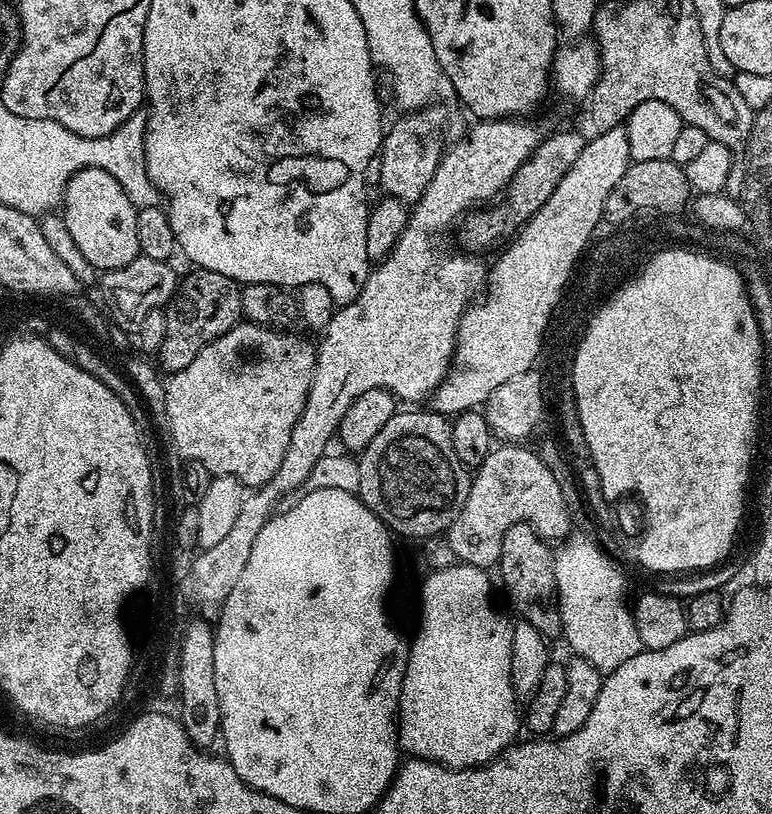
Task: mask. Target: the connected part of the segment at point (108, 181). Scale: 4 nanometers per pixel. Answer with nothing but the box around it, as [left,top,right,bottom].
[62,168,141,272]

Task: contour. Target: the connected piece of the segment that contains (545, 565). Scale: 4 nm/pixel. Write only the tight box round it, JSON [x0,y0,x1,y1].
[498,524,562,638]

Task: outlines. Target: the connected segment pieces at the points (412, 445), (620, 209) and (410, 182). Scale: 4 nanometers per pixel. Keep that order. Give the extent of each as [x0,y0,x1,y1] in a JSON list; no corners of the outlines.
[[358,411,470,538],[604,159,690,226],[378,106,446,202]]

